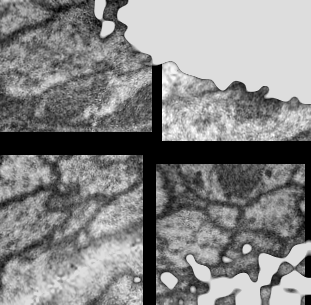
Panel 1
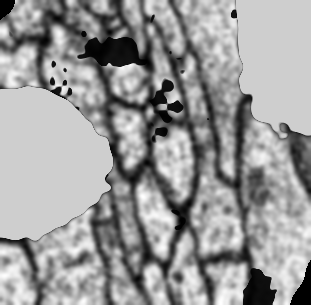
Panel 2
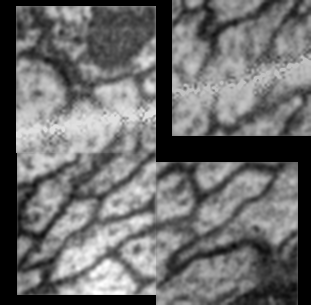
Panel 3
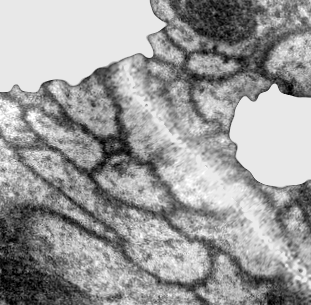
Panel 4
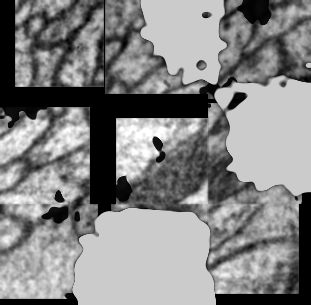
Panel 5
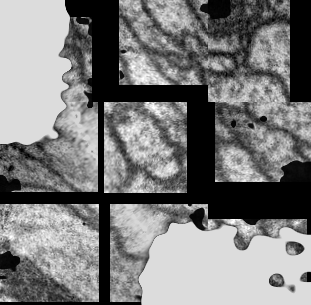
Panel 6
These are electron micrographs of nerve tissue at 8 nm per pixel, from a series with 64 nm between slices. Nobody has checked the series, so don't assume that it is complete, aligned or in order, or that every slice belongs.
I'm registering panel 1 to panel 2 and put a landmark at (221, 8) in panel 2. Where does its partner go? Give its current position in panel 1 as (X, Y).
(111, 42)

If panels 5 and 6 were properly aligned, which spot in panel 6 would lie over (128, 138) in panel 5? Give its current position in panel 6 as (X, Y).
(91, 264)

